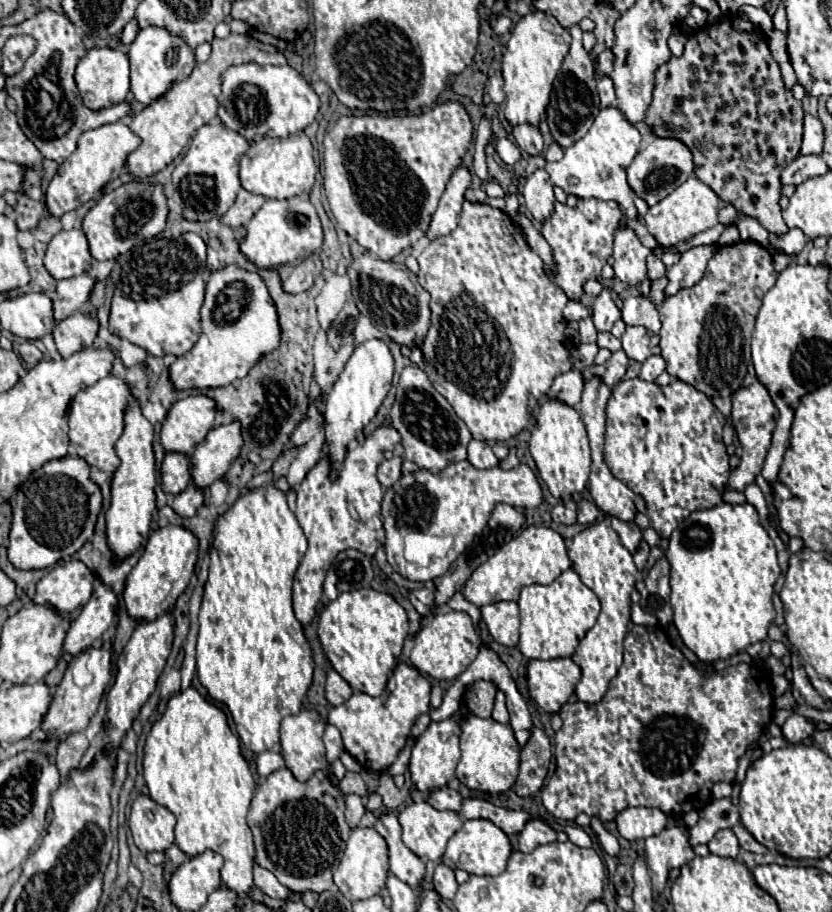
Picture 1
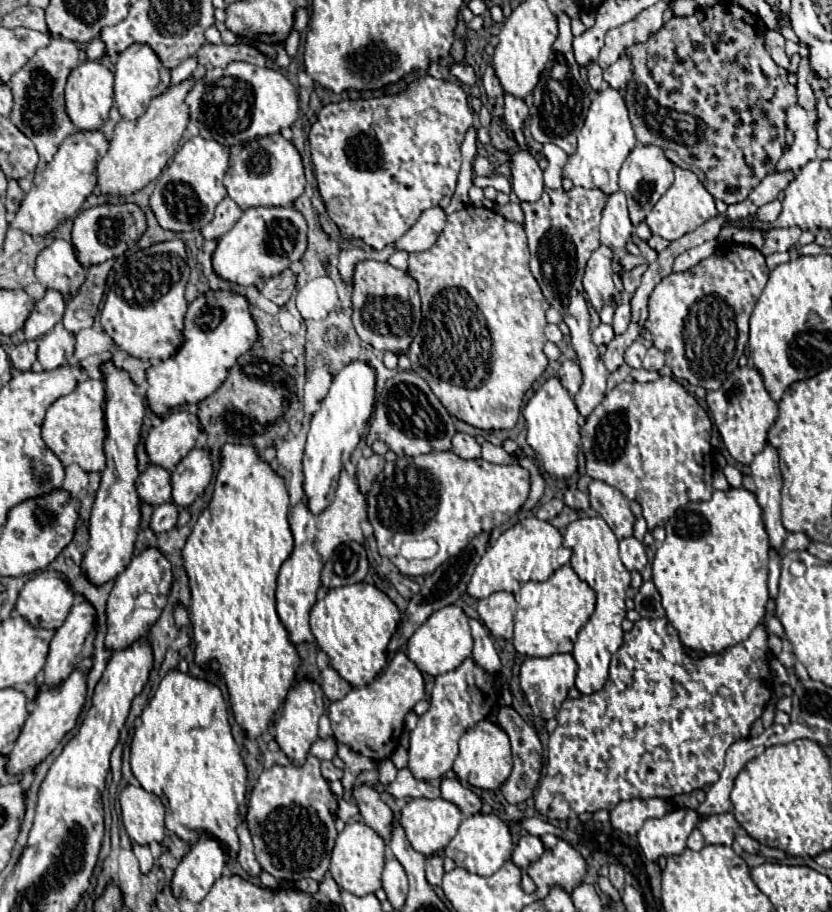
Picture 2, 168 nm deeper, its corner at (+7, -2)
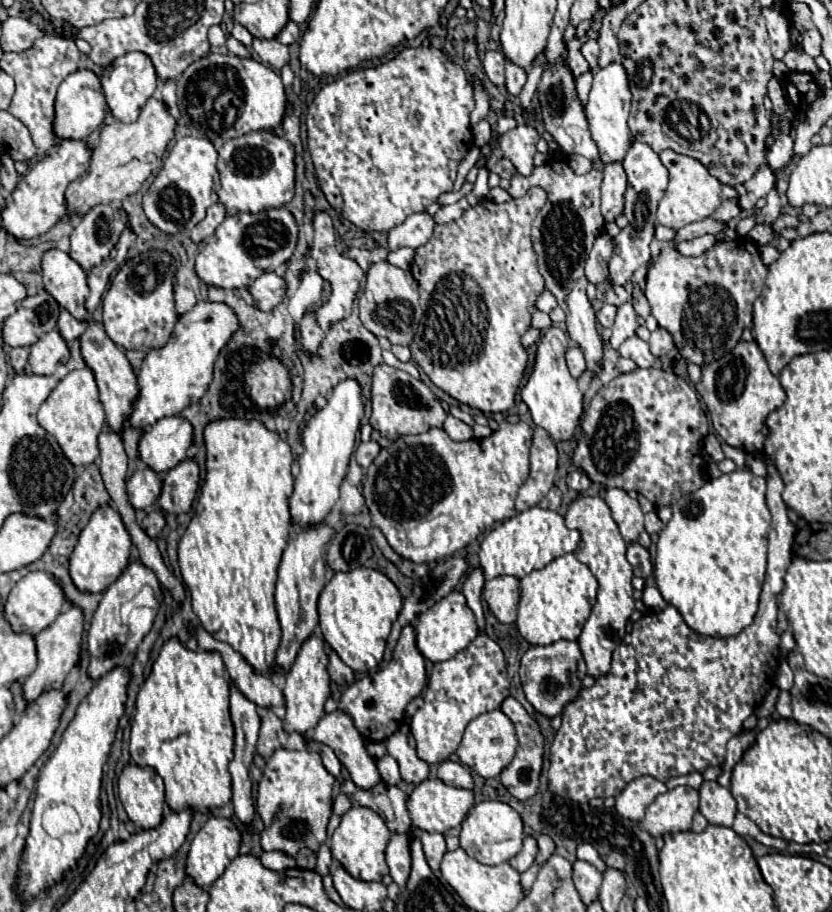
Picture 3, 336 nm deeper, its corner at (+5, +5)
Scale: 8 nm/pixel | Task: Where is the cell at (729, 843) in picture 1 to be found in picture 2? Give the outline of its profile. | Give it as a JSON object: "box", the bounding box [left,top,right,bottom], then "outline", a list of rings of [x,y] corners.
{"box":[697,812,739,846],"outline":[[[731,812],[727,814],[709,814],[707,818],[701,818],[697,828],[701,830],[705,844],[723,844],[731,846],[735,838],[735,828],[739,828],[735,816]]]}

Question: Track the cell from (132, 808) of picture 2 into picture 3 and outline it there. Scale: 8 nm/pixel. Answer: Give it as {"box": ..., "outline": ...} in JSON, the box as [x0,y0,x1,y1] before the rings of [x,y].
{"box":[119,765,163,829],"outline":[[[127,765],[119,777],[119,799],[137,829],[155,829],[163,821],[163,781],[155,783],[155,771]]]}

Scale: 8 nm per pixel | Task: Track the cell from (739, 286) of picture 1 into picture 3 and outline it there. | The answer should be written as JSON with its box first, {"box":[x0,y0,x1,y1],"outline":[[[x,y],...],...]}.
{"box":[645,237,767,367],"outline":[[[747,237],[719,241],[699,257],[683,257],[677,249],[663,247],[647,273],[645,297],[659,327],[671,333],[679,355],[687,363],[705,367],[729,355],[741,333],[753,325],[753,299],[763,289],[765,277],[767,265]]]}

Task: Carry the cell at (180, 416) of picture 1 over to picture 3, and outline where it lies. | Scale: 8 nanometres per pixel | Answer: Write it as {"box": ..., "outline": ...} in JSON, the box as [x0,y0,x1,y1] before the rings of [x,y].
{"box":[139,417,193,473],"outline":[[[163,417],[139,441],[139,457],[151,469],[163,473],[185,459],[191,441],[193,427],[185,417]]]}

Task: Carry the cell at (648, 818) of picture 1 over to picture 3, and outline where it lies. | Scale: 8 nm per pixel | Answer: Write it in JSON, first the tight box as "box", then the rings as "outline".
{"box":[615,777,667,821],"outline":[[[639,777],[633,779],[617,797],[615,801],[615,809],[621,817],[631,819],[631,821],[641,821],[645,817],[645,809],[649,803],[653,803],[653,799],[659,793],[665,793],[667,787],[665,783],[653,779],[653,777]]]}

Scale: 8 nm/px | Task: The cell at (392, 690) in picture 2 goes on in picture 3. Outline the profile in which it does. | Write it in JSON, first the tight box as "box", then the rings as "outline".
{"box":[339,625,427,743],"outline":[[[407,625],[407,627],[403,627],[403,631],[401,631],[399,643],[397,643],[397,647],[395,647],[395,651],[393,651],[393,659],[391,659],[385,667],[379,667],[377,671],[373,671],[373,673],[365,675],[363,679],[355,681],[353,685],[349,685],[349,687],[343,691],[341,699],[339,699],[339,711],[351,715],[351,719],[353,719],[357,731],[359,731],[367,741],[371,741],[371,743],[383,743],[383,741],[387,741],[395,731],[399,731],[399,727],[401,727],[401,723],[403,723],[403,717],[405,717],[405,707],[407,707],[407,703],[409,703],[413,697],[419,697],[419,695],[423,693],[425,685],[427,685],[425,659],[423,659],[423,655],[421,655],[421,653],[417,651],[417,647],[415,647],[415,631],[413,631],[413,627]]]}

